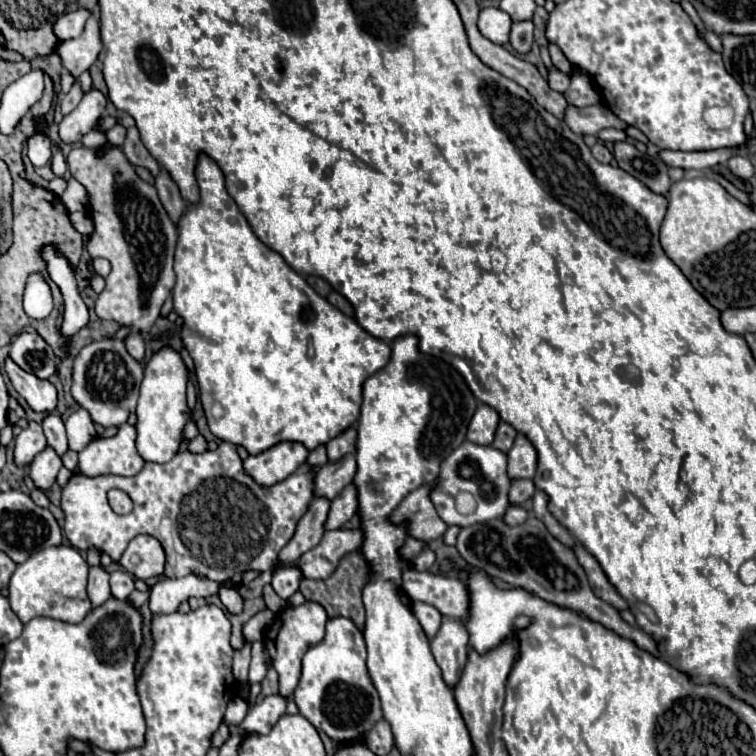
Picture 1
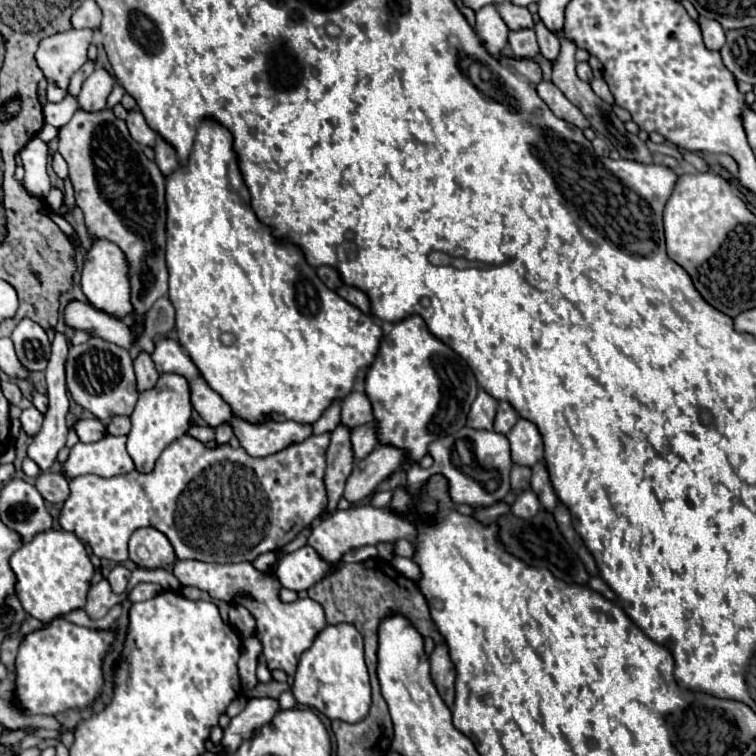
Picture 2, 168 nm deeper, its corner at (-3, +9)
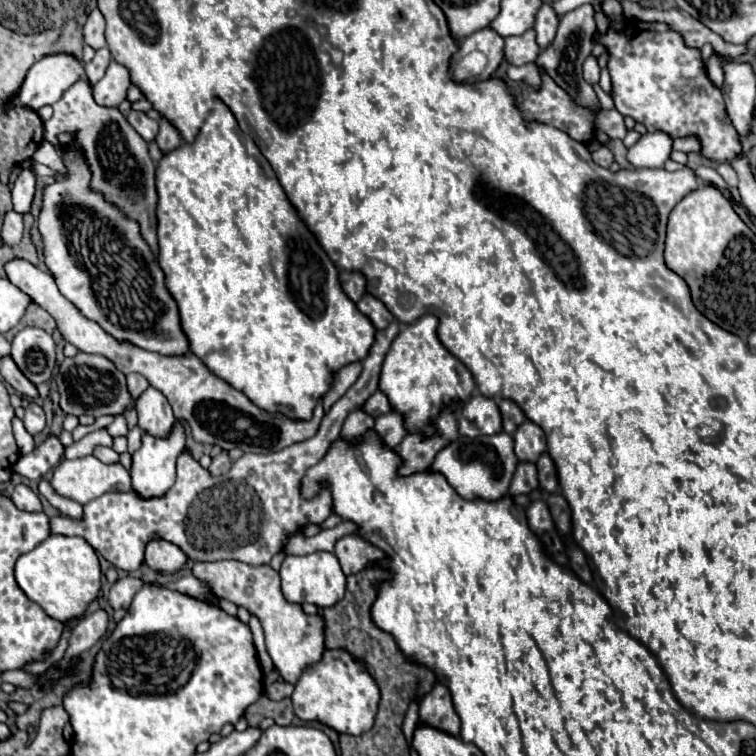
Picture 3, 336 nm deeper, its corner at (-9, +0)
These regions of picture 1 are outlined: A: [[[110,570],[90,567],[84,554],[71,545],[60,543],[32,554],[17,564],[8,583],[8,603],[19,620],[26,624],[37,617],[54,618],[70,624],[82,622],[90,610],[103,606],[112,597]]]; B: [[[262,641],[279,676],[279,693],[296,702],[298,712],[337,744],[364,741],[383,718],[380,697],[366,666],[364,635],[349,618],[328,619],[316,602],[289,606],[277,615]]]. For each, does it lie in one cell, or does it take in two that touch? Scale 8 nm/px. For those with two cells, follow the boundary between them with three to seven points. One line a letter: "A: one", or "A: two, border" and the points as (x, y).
A: two, border (89, 568), (86, 592), (90, 605), (93, 608)
B: two, border (328, 619), (325, 623), (323, 637), (312, 645), (301, 658), (299, 679), (291, 697)

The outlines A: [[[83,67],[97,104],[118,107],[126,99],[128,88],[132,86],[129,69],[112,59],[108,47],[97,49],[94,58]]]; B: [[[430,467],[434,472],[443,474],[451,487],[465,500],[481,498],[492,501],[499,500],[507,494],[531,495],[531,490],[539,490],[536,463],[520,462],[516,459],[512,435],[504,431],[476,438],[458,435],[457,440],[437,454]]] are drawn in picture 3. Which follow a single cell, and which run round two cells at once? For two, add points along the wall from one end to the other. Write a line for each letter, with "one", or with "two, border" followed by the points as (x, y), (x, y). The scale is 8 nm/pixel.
A: two, border (112, 59), (102, 76), (92, 85)
B: two, border (519, 462), (516, 464), (508, 486), (509, 493)

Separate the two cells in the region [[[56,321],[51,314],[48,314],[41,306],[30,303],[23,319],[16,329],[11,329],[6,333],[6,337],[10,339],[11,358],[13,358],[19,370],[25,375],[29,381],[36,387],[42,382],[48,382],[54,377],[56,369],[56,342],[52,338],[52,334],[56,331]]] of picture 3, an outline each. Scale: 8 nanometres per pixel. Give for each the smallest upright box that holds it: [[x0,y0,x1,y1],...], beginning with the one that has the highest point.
[[5,303,57,339],[10,327,56,387]]

